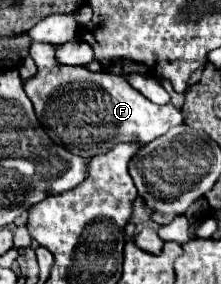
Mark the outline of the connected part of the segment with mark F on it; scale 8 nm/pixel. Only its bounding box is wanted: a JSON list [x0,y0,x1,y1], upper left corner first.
[26,42,184,159]

